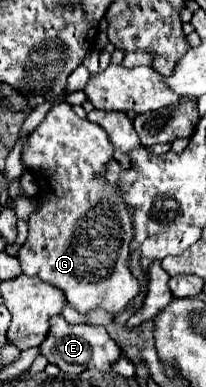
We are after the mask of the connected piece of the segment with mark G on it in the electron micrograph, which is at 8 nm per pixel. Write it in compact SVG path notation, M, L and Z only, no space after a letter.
M69 103L53 105L37 129L27 137L23 147L23 161L39 185L39 205L29 217L29 235L21 245L17 259L25 275L39 277L45 283L61 289L67 301L85 315L97 307L117 315L139 293L139 283L127 267L129 245L133 241L133 209L125 203L121 187L105 181L107 165L113 155L115 147L105 129L89 119L77 117Z

